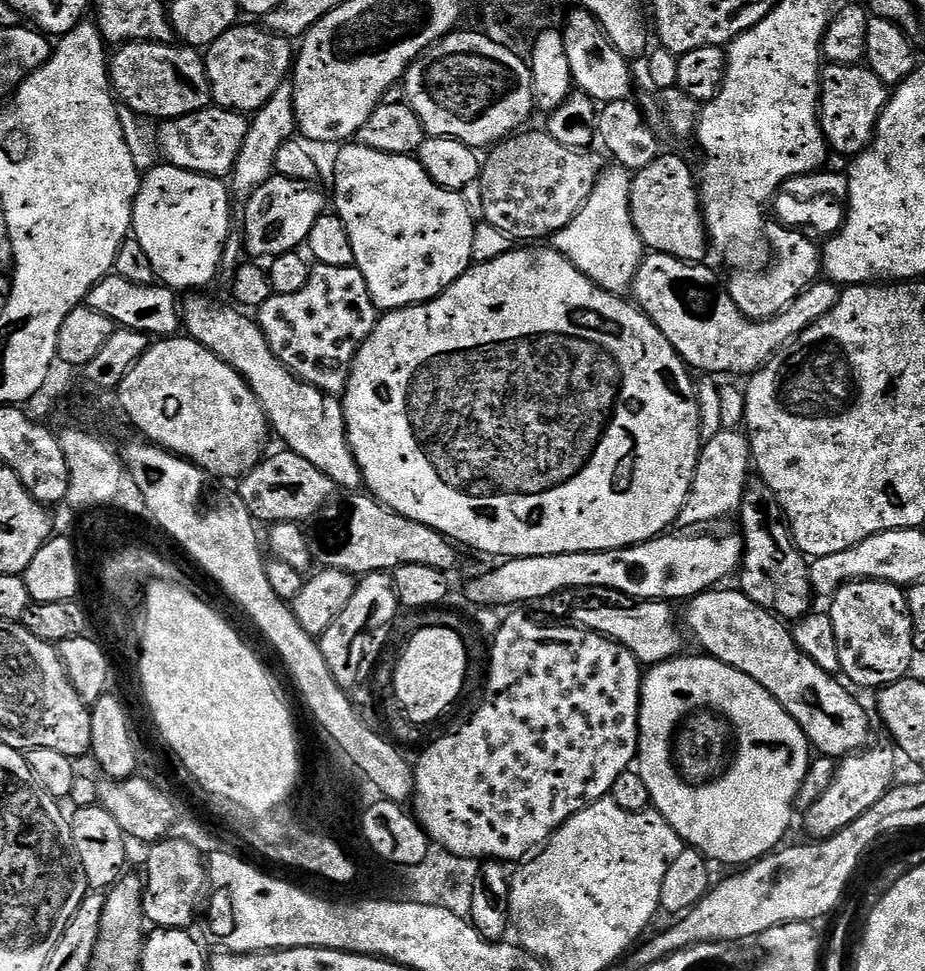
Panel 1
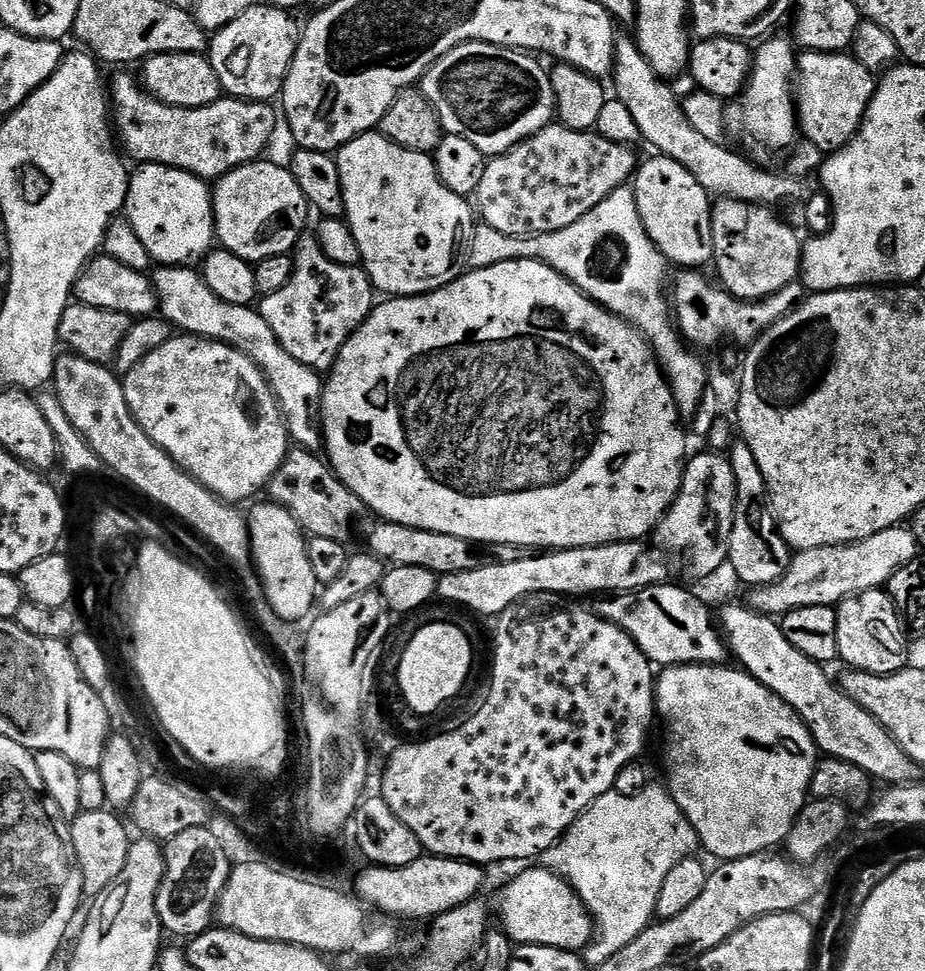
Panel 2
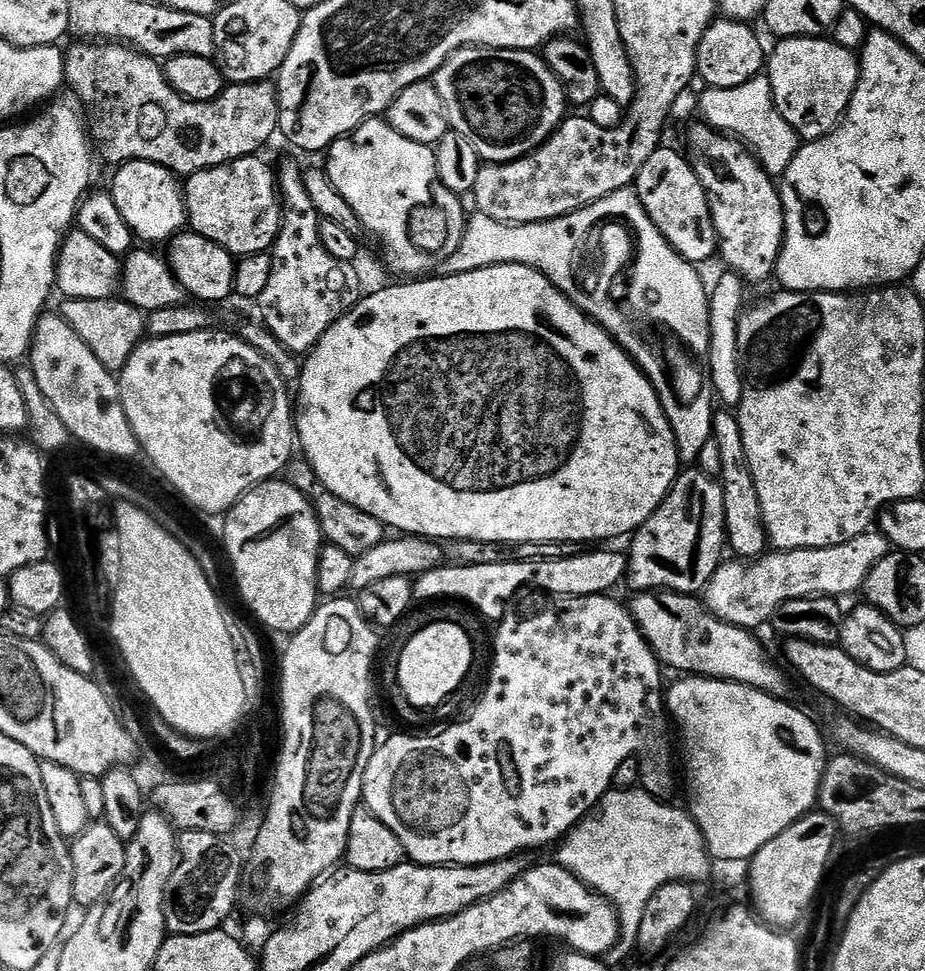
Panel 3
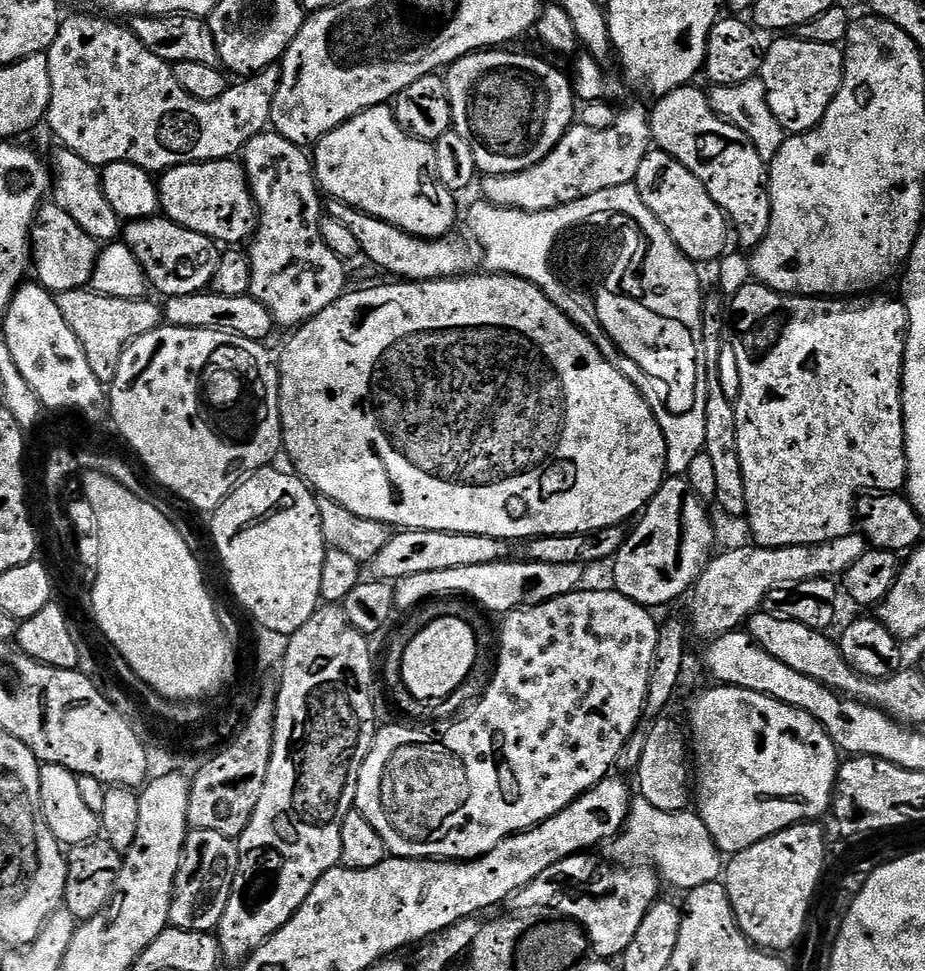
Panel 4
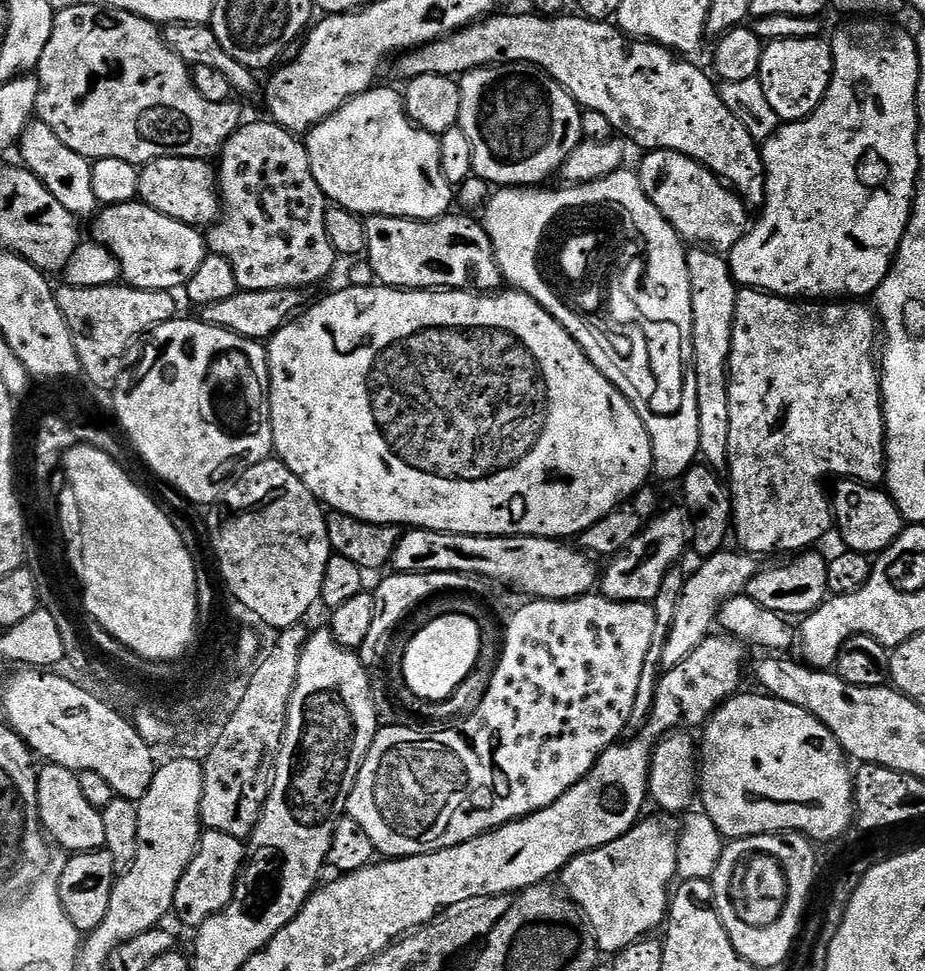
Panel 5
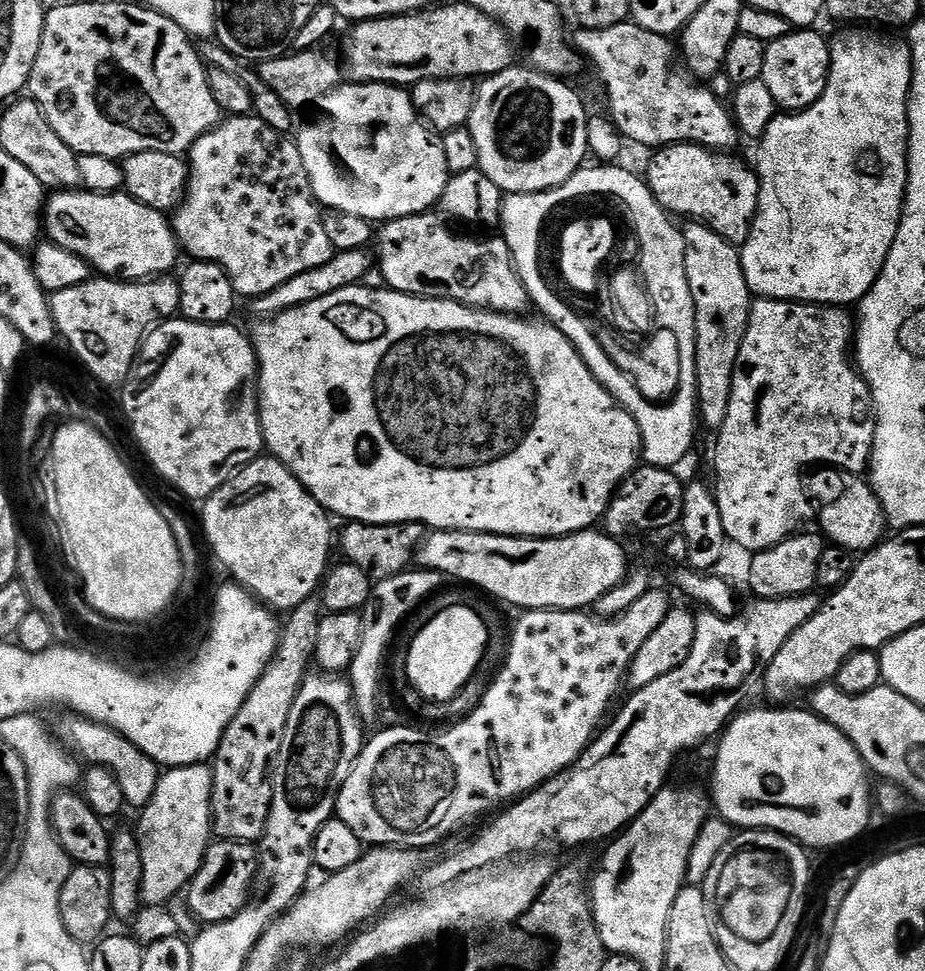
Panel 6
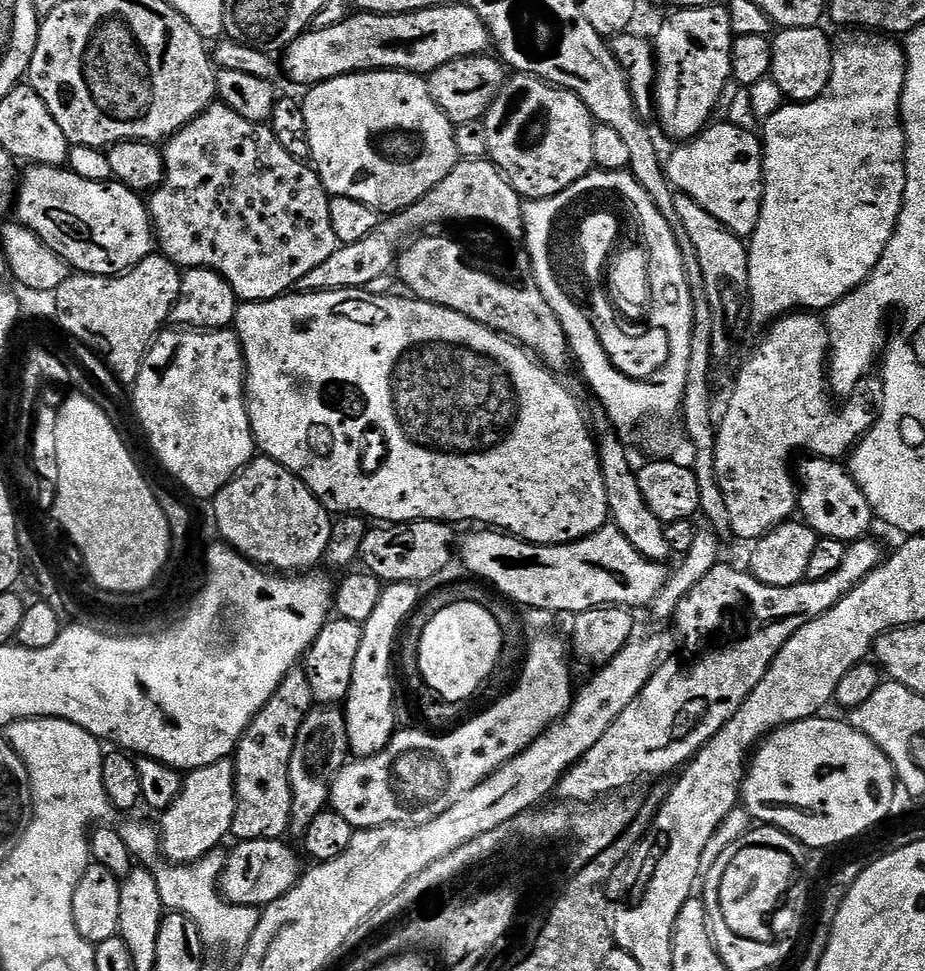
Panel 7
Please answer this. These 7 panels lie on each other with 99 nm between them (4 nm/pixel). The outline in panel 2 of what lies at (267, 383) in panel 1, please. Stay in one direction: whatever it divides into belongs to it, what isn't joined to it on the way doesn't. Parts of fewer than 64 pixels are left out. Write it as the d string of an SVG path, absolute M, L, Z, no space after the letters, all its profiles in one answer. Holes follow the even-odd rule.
M160 266L151 273L159 315L181 333L229 344L252 359L276 397L276 405L280 407L280 416L284 419L291 443L305 450L319 449L322 429L318 423L318 403L322 380L316 369L307 368L286 354L278 338L274 338L270 326L266 326L266 318L262 318L260 311L246 304L222 302L222 298L210 290L201 273L192 268L195 267Z

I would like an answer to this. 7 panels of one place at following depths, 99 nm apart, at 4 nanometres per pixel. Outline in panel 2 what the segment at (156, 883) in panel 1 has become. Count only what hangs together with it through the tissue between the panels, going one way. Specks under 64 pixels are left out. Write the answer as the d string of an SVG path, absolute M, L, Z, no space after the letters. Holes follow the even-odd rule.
M208 828L182 830L162 848L164 854L164 877L156 895L156 909L160 927L165 933L191 938L201 936L214 924L216 904L226 886L233 864L227 860L217 840Z

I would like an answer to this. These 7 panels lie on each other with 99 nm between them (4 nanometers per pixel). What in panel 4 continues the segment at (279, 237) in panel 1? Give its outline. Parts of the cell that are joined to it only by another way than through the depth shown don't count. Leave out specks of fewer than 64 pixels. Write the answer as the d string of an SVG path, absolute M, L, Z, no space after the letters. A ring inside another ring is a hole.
M239 159L203 160L201 164L179 164L169 168L159 177L160 207L163 215L181 224L186 230L194 230L203 236L209 236L214 241L224 246L240 246L243 242L251 241L258 227L258 209L256 200L252 196L252 186L244 165Z

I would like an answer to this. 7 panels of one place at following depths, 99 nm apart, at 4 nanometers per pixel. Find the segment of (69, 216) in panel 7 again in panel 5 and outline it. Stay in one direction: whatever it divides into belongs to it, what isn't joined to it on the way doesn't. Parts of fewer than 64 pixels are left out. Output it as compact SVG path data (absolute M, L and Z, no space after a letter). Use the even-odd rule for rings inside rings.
M139 199L128 204L107 205L95 217L95 243L108 248L120 263L123 279L133 288L172 292L183 289L198 274L198 268L210 254L206 236L199 227L166 218Z

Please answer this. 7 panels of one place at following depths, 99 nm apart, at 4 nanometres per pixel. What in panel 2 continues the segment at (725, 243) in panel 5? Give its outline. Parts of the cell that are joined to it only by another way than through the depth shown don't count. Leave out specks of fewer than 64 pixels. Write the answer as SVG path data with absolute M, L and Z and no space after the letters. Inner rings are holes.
M652 154L645 164L643 161L637 167L631 189L646 234L669 265L684 270L700 270L703 264L713 263L713 201L706 189L698 186L698 178L694 178L686 166L674 162L674 158L669 156Z

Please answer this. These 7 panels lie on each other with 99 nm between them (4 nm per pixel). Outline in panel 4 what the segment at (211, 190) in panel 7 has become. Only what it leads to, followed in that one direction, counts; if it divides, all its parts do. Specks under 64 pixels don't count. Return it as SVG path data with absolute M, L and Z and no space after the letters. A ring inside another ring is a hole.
M265 130L250 141L244 147L242 153L244 173L247 174L251 183L252 196L256 200L258 209L258 227L255 236L250 241L250 247L247 249L248 259L252 261L252 291L250 295L258 302L262 302L262 306L266 306L270 310L273 321L279 327L281 324L282 327L288 328L287 330L295 330L307 323L308 320L315 318L318 314L322 314L322 310L326 310L335 300L340 299L349 287L348 272L344 269L347 268L345 261L340 260L338 254L334 254L334 250L330 250L330 246L326 246L326 242L322 239L322 230L320 229L320 221L322 219L322 200L320 204L320 196L322 197L322 189L316 178L313 161L310 159L309 153L307 156L304 152L307 151L301 145L282 138L274 130Z

